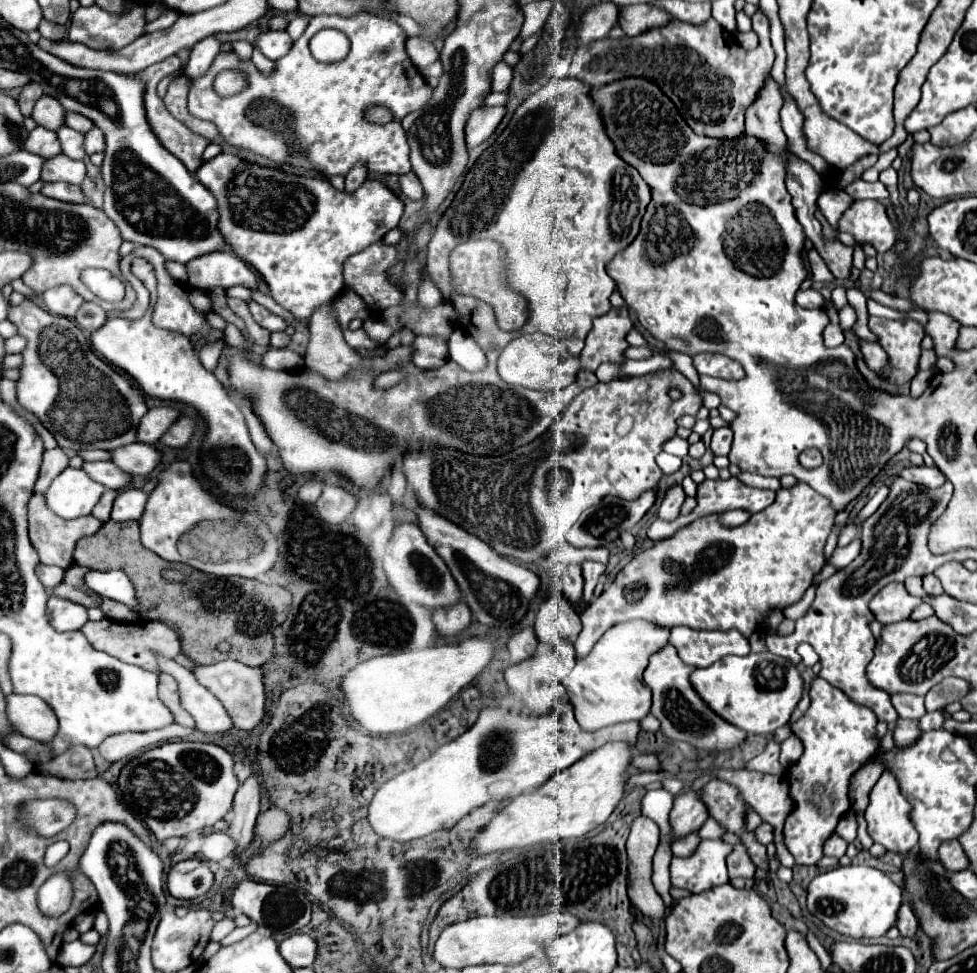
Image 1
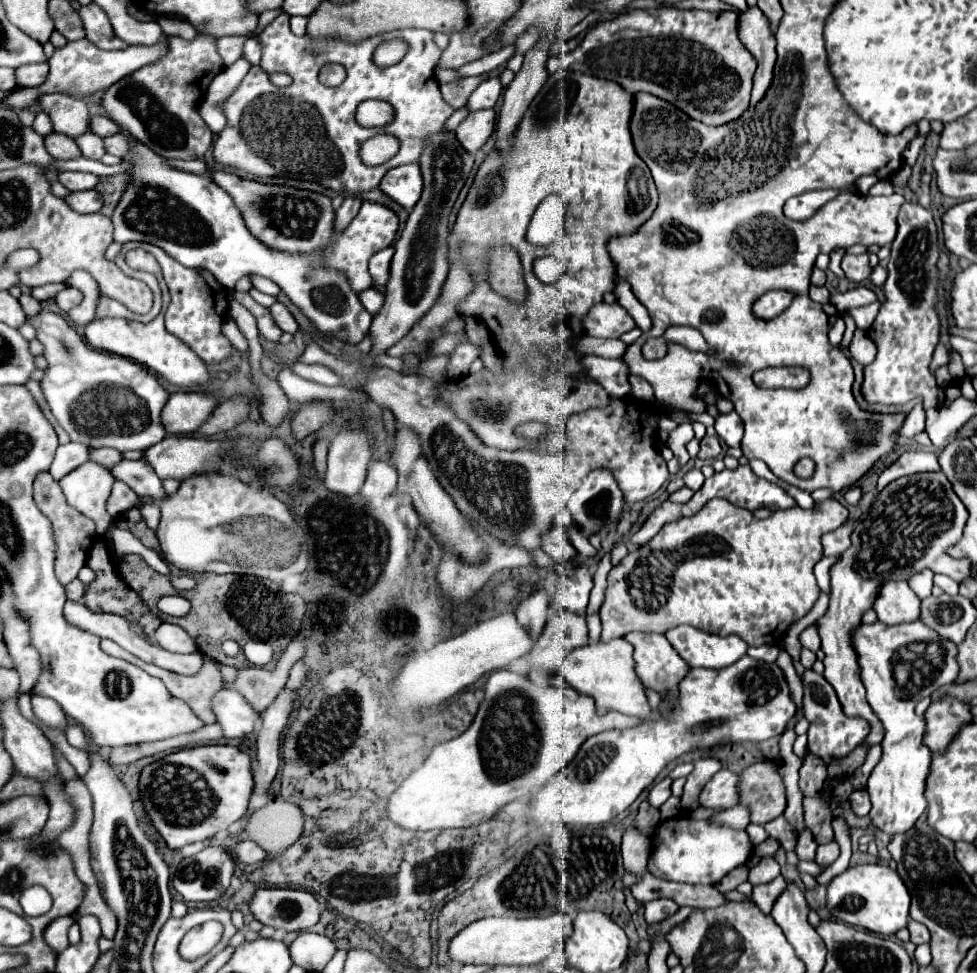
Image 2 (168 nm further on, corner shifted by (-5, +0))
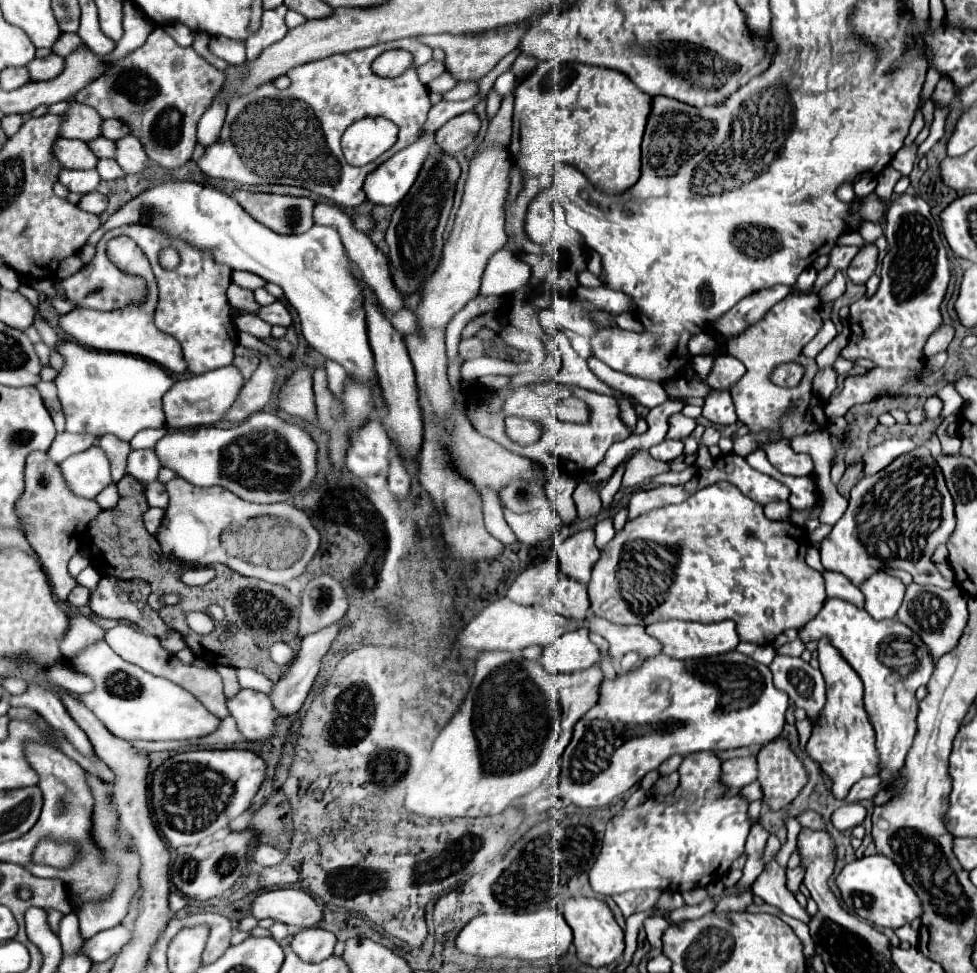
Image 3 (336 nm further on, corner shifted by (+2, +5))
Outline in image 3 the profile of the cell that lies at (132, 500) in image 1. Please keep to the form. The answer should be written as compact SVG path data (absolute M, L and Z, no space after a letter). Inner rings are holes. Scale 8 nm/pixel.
M149 508L149 510L145 512L145 528L147 528L149 534L153 534L153 536L157 534L163 516L165 516L165 510L163 510L163 508Z

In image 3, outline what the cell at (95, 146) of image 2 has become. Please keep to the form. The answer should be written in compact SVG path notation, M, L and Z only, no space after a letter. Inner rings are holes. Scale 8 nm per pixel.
M97 138L97 142L89 142L89 146L97 154L97 158L115 160L115 142L111 142L107 138Z

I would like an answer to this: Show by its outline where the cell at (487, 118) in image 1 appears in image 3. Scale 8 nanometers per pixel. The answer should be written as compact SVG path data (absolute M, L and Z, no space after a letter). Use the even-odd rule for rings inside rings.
M465 112L461 116L451 118L449 122L445 122L435 132L435 144L439 146L441 152L445 152L449 156L455 156L457 152L467 148L475 140L479 128L481 128L481 122L479 122L477 114Z

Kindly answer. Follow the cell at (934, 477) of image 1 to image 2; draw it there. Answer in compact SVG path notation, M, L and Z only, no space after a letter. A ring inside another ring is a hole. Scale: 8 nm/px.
M906 451L896 463L892 463L892 465L878 477L878 487L876 487L876 491L882 491L888 483L892 483L894 479L900 479L900 477L904 477L904 475L936 473L936 471L940 471L936 453L930 453L930 451Z

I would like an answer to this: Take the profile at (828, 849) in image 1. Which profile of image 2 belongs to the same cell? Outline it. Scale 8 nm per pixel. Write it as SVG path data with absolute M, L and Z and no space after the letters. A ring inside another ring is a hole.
M826 843L826 845L820 845L818 851L816 851L816 863L820 865L830 865L832 861L838 859L838 847L836 843Z

